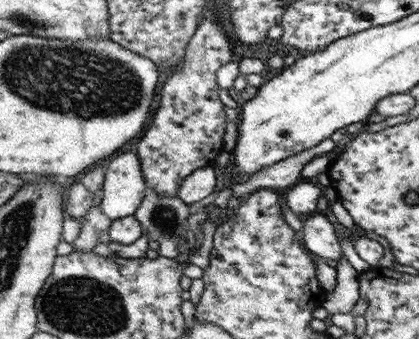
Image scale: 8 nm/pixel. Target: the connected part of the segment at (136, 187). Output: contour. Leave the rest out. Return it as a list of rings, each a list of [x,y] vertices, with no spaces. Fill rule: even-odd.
[[[127,151],[115,156],[107,166],[105,182],[101,189],[103,190],[103,199],[101,199],[100,205],[105,216],[113,221],[133,215],[137,208],[141,206],[145,192],[148,190],[137,153]]]

